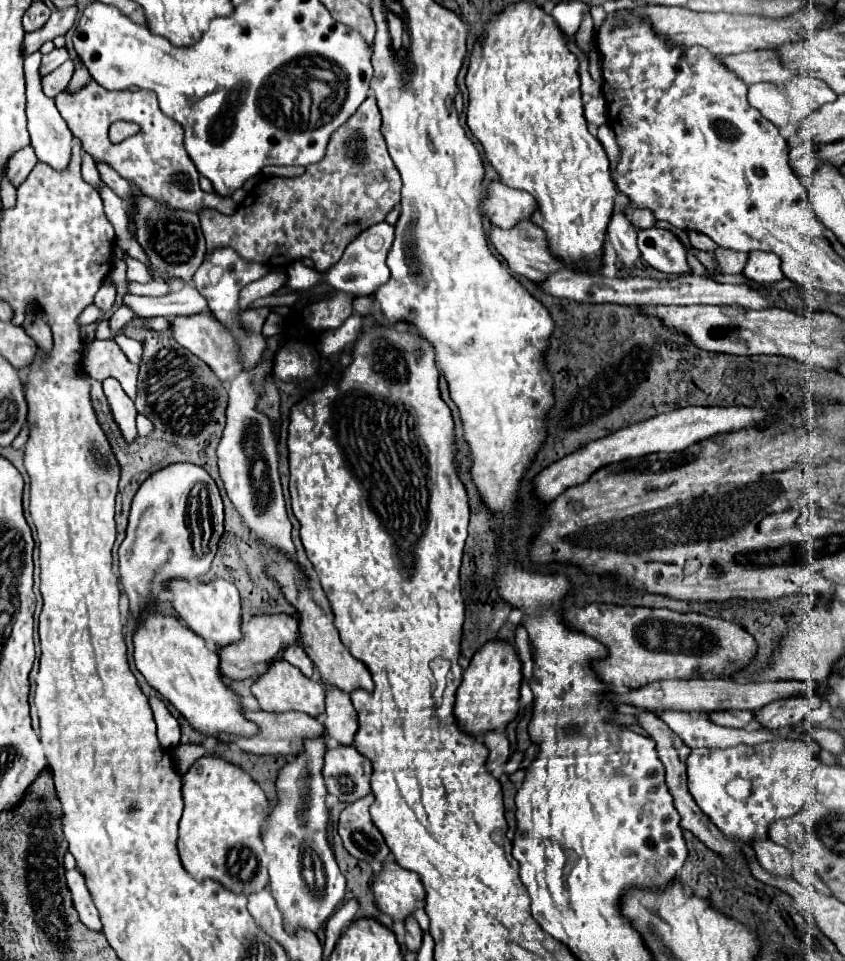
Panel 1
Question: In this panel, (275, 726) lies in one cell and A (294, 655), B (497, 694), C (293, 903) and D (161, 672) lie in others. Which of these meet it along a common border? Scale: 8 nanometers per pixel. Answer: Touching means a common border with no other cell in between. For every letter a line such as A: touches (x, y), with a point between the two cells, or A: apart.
A: apart
B: apart
C: touches (303, 745)
D: touches (251, 722)

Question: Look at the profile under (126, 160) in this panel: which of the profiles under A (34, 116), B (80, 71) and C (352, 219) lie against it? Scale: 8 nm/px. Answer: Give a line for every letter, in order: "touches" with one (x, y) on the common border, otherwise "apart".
A: touches (63, 118)
B: touches (79, 88)
C: touches (217, 210)

